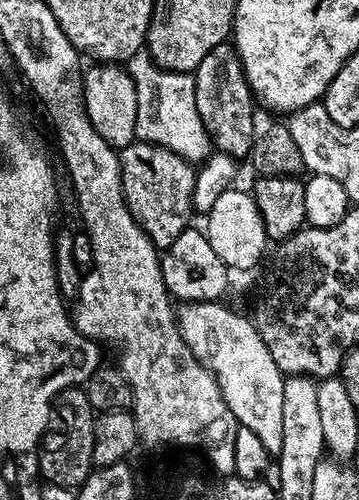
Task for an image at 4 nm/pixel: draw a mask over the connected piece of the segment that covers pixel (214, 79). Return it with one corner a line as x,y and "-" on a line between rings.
231,42
214,45
214,49
210,49
206,57
202,57
194,74
194,101
198,105
198,117
202,117
202,125
206,125
206,133
213,148
222,154
231,155
236,161
242,160
243,155
245,158
251,152
258,126
256,127
257,104
246,81
240,54

